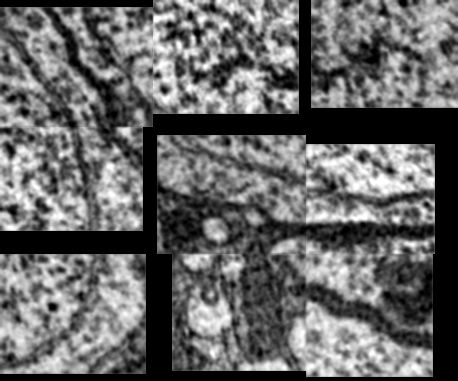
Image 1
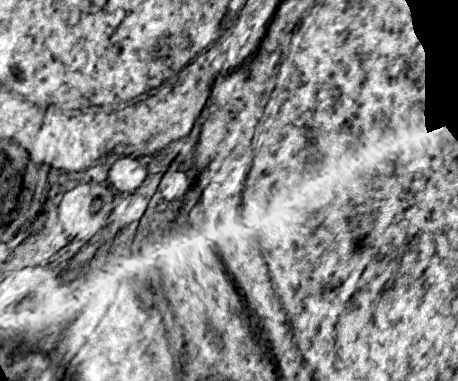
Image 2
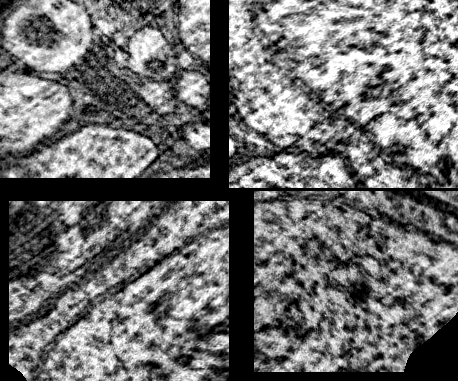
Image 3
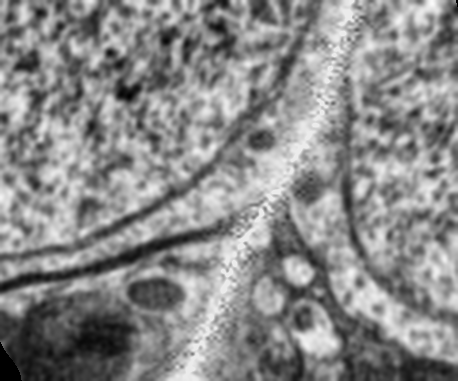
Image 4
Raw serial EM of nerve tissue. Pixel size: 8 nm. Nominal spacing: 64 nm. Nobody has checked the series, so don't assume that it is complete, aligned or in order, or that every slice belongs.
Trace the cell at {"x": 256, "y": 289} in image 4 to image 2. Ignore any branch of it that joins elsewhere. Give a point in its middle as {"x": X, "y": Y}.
{"x": 131, "y": 209}

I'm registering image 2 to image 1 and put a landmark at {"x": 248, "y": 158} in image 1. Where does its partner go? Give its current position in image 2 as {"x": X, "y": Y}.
{"x": 251, "y": 202}

